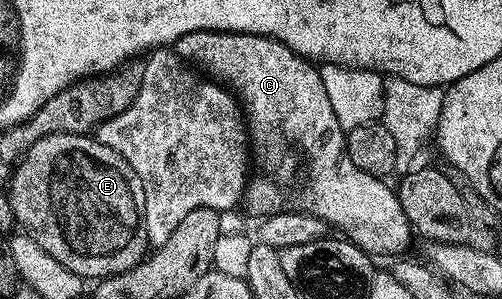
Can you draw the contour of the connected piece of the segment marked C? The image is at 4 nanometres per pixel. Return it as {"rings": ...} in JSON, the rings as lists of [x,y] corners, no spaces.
{"rings":[[[237,31],[186,33],[186,37],[174,44],[174,50],[185,63],[231,91],[244,112],[250,151],[255,166],[257,163],[260,168],[257,171],[255,168],[248,186],[244,188],[243,206],[257,211],[260,217],[276,211],[305,211],[318,217],[329,228],[337,227],[343,238],[373,257],[396,257],[407,252],[404,250],[414,240],[414,232],[402,209],[400,196],[384,184],[387,182],[381,176],[366,173],[350,161],[346,130],[330,106],[326,85],[322,85],[320,67],[315,62],[303,59],[277,39]]]}

